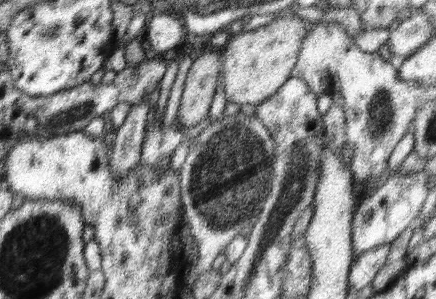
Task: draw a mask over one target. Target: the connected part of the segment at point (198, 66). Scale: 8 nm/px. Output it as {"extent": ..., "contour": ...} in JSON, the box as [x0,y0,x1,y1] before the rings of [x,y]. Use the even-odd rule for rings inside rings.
{"extent":[177,51,221,129],"contour":[[[216,51],[199,55],[191,65],[177,115],[177,121],[188,129],[209,117],[221,69],[220,55]]]}

